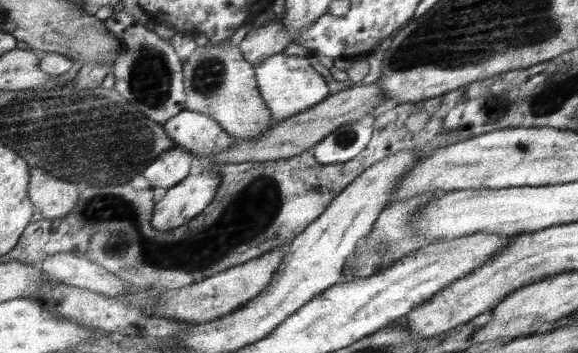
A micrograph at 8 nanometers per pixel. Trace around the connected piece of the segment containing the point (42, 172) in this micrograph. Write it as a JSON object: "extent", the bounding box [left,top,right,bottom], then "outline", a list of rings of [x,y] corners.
{"extent":[30,168,82,219],"outline":[[[32,168],[30,196],[43,217],[57,219],[75,211],[82,193],[79,184],[61,179],[46,169]]]}

